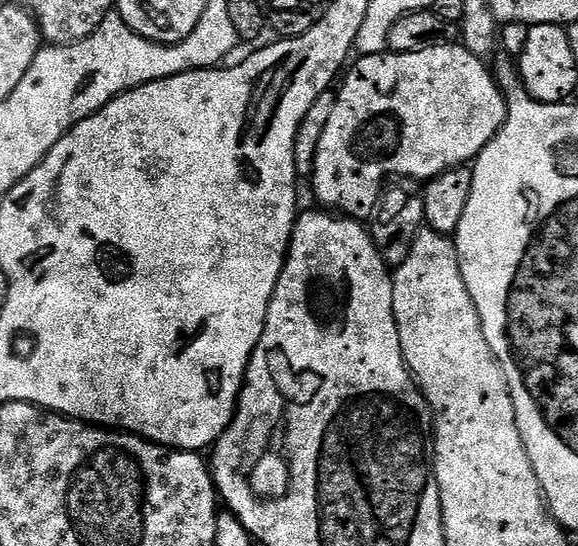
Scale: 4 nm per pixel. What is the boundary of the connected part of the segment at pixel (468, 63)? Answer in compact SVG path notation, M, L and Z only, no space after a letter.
M445 42L436 44L433 48L426 50L418 50L417 52L379 52L373 56L360 56L357 64L347 69L346 75L343 77L342 83L336 92L336 105L334 106L334 114L330 114L330 122L326 122L326 130L322 130L322 142L318 142L318 154L314 158L314 166L310 183L316 191L316 196L321 200L323 207L328 210L335 210L337 213L350 216L353 218L365 218L376 208L376 203L380 200L380 187L387 182L391 176L409 176L412 180L420 180L419 182L427 182L434 179L438 174L442 174L451 168L458 168L467 165L469 162L475 161L480 151L489 144L500 127L503 126L504 120L507 118L507 106L504 102L504 96L496 84L496 76L488 73L488 68L483 59L472 53L471 50L465 48L463 43Z

